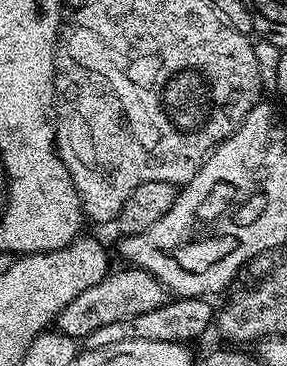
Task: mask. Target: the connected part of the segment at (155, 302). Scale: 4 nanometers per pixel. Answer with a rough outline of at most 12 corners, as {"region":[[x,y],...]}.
{"region":[[122,267],[60,311],[58,332],[86,339],[97,327],[157,311],[163,285]]}

